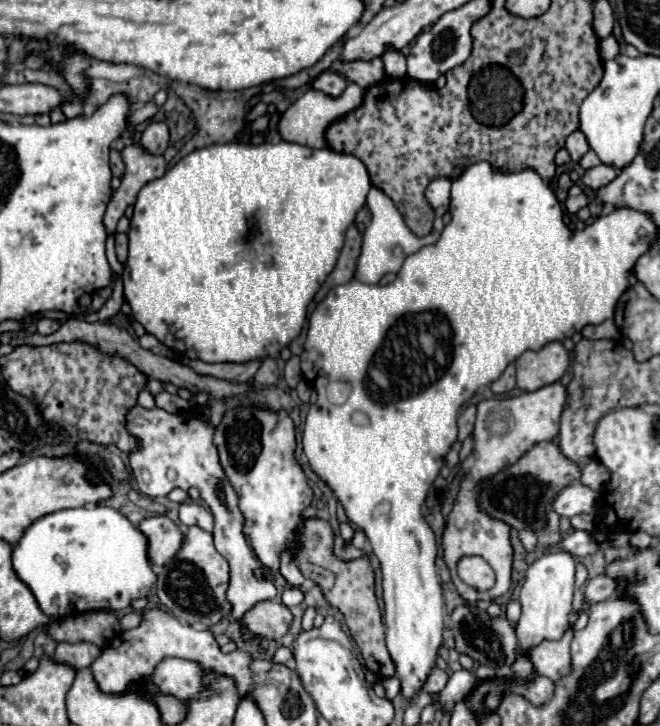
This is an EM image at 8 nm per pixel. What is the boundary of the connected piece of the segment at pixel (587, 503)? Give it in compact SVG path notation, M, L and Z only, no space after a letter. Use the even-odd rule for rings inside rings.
M574 482L570 486L566 486L554 500L552 508L566 518L572 518L576 514L582 512L594 512L594 504L596 504L596 492L592 492L590 488L582 486L580 482Z

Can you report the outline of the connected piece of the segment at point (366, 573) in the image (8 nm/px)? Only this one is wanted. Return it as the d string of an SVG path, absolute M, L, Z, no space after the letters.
M304 520L300 526L300 538L298 538L298 548L294 552L294 562L304 574L304 578L316 582L322 588L324 598L344 614L350 634L358 644L366 666L380 678L394 676L394 662L386 648L382 616L374 596L374 570L370 566L370 560L366 556L360 558L360 562L358 560L346 562L336 558L332 526L326 520Z

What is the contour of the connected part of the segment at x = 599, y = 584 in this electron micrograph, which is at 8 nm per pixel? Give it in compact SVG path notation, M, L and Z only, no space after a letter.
M596 576L586 584L584 602L588 606L608 600L614 594L614 580L606 580L606 576Z

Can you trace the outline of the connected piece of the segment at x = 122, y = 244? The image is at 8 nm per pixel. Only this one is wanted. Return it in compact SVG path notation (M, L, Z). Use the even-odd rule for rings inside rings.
M117 233L115 235L115 247L118 260L125 264L128 257L128 235L126 233Z

